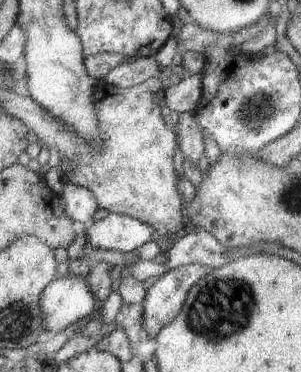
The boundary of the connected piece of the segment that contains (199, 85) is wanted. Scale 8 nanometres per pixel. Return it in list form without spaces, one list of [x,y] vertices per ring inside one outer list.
[[[204,74],[191,75],[177,85],[160,90],[156,100],[161,106],[167,106],[179,113],[195,112],[204,98]]]

